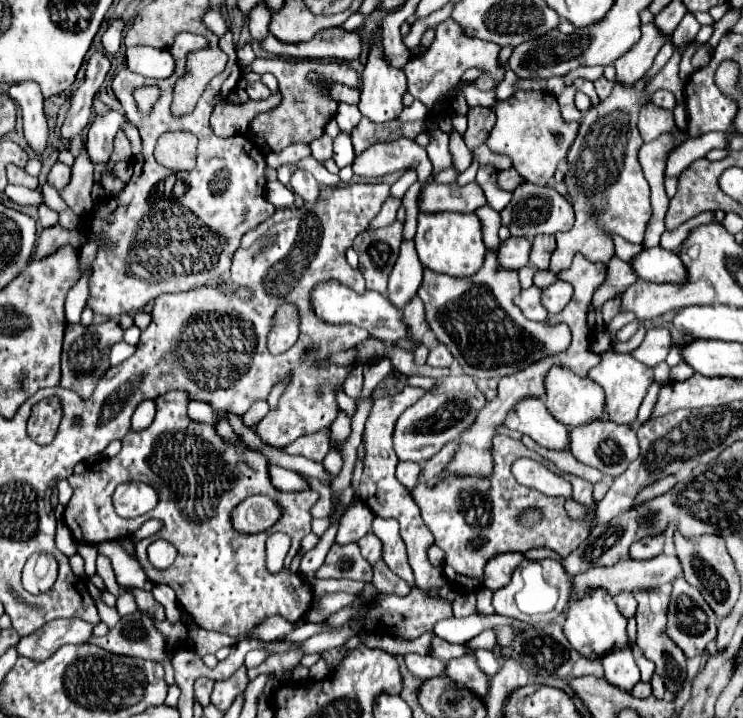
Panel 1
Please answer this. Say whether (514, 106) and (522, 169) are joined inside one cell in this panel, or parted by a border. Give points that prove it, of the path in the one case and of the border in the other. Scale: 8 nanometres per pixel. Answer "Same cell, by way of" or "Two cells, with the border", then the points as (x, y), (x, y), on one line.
Same cell, by way of (514, 138)

